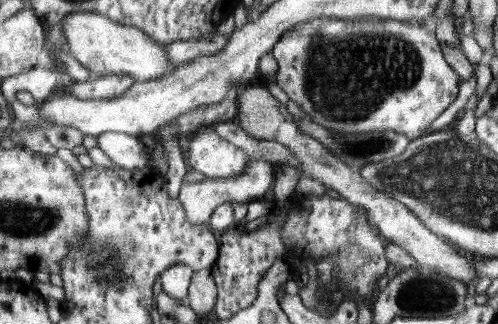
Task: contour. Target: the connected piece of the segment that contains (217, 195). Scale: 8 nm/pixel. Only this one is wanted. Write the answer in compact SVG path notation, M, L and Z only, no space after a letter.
M250 159L246 169L242 170L238 177L232 179L210 179L206 178L198 183L186 183L180 187L179 200L183 203L187 212L187 218L193 224L208 223L211 214L223 203L237 205L264 199L268 189L272 189L274 183L275 166L272 162L264 159Z

